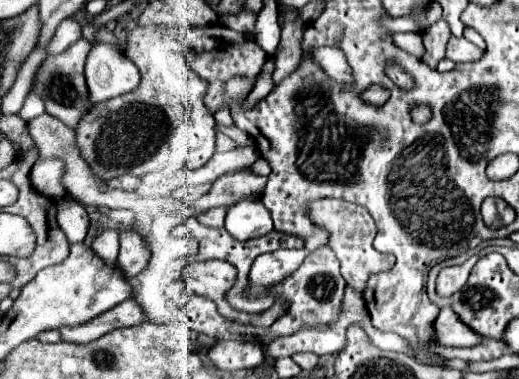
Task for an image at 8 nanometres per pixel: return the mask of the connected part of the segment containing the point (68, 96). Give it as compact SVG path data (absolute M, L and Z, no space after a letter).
M85 38L77 40L67 52L57 54L57 56L49 56L43 66L39 68L37 76L35 76L35 84L33 88L37 92L41 92L45 106L47 106L47 114L59 118L63 124L75 128L81 120L81 116L91 108L89 102L89 90L87 90L87 82L85 82L85 74L83 74L83 66L85 66L85 58L91 50L91 42L87 42Z

